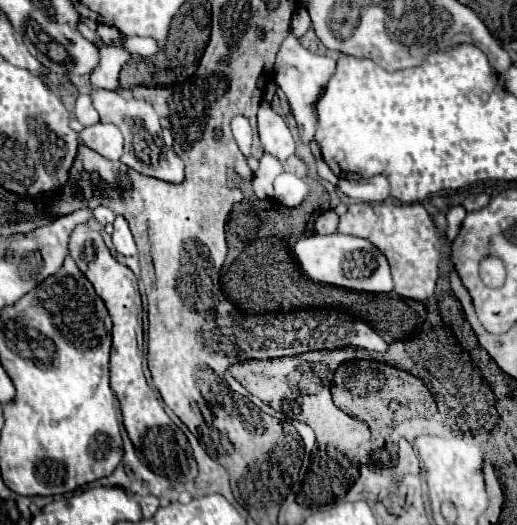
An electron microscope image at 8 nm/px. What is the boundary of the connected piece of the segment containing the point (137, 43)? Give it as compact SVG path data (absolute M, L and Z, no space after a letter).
M120 35L120 43L122 47L138 57L152 57L158 53L158 41L152 37L128 37L128 35Z

